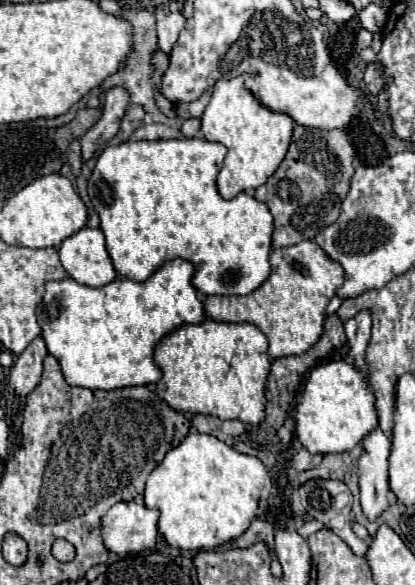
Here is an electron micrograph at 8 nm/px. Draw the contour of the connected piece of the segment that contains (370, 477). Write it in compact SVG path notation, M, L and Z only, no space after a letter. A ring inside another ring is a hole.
M378 427L362 439L362 455L358 459L360 505L370 521L388 509L388 455L390 437Z

